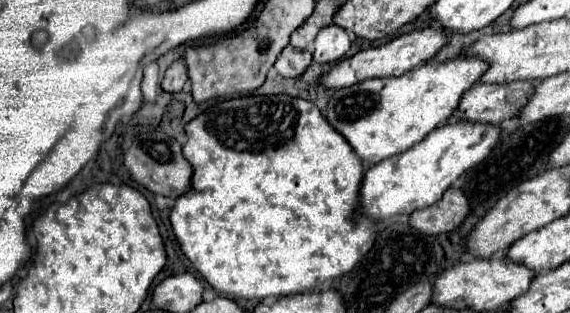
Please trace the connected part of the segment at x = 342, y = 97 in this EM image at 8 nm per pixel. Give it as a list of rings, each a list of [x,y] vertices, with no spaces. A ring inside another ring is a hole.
[[[456,58],[444,64],[424,64],[396,78],[364,80],[360,84],[334,90],[324,118],[346,138],[362,164],[374,166],[394,154],[402,154],[418,144],[440,122],[446,122],[460,96],[474,86],[486,64],[478,58]]]

